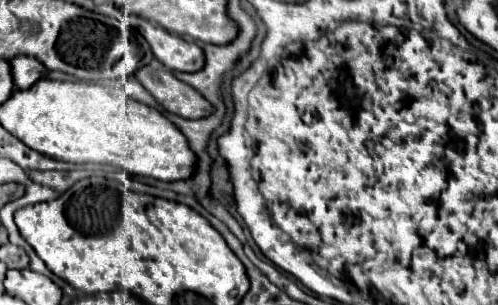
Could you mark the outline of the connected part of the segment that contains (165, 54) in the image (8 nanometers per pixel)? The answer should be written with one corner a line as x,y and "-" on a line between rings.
136,20
136,28
148,40
154,56
166,68
178,72
198,72
204,68
204,52
198,44
186,42
184,38
174,36
146,20

